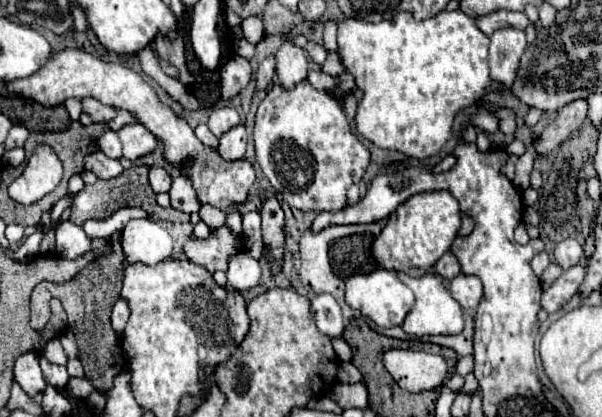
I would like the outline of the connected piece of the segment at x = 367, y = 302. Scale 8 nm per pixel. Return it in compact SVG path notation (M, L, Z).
M377 268L370 274L358 274L346 281L346 303L360 311L364 317L370 317L378 327L396 327L402 325L410 307L414 305L414 293L396 277L394 271Z

